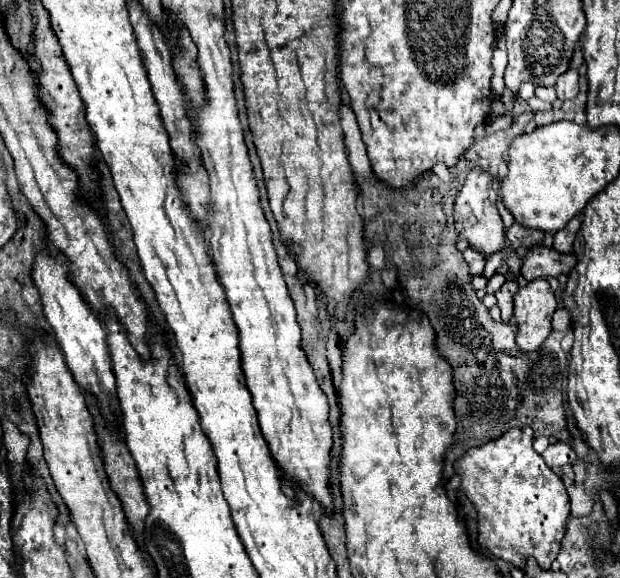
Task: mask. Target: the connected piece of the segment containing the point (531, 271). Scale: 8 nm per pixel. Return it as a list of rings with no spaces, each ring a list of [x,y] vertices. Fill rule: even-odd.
[[[537,246],[525,254],[521,264],[521,274],[527,282],[531,282],[535,278],[567,274],[571,266],[575,266],[575,254],[561,254],[553,248]]]

